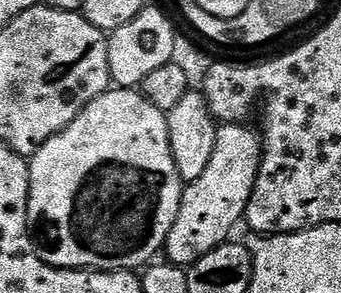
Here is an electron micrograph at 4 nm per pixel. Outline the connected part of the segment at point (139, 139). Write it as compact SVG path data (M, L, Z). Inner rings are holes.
M110 89L85 108L85 112L65 131L60 131L54 139L49 139L32 156L29 163L29 206L27 222L29 234L33 236L33 245L37 255L54 271L62 273L137 273L148 268L164 252L165 242L179 217L183 184L175 157L171 153L169 140L169 121L166 112L155 109L151 101L137 89Z

